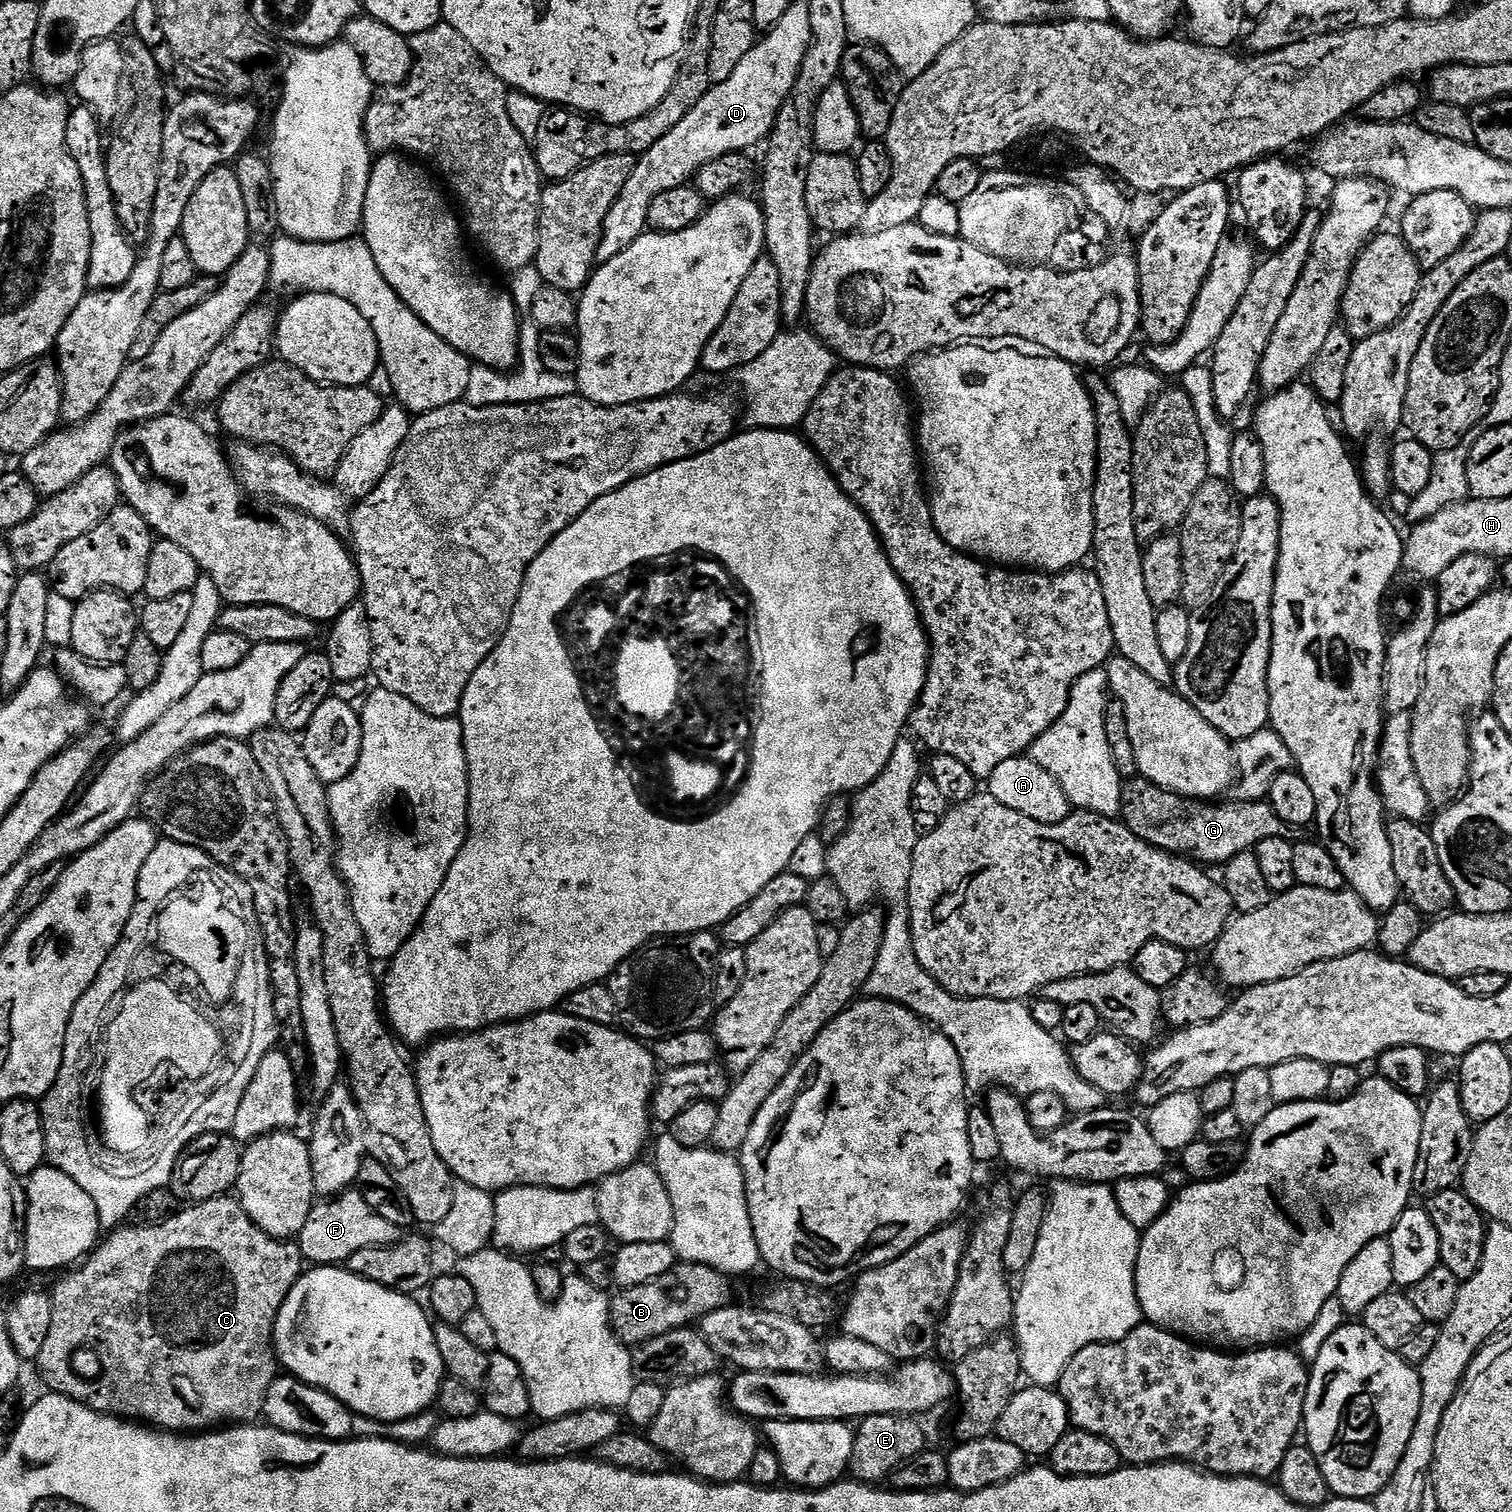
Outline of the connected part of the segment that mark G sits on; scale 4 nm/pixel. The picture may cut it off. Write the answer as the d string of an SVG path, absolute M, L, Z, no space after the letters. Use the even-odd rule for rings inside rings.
M1132 778L1122 787L1120 816L1122 823L1135 836L1142 838L1154 848L1183 856L1201 865L1223 866L1234 854L1251 852L1266 838L1286 838L1295 841L1297 829L1291 828L1278 814L1274 814L1271 804L1264 800L1236 800L1232 804L1224 802L1201 802L1180 796L1177 792L1167 792L1154 782L1143 778Z

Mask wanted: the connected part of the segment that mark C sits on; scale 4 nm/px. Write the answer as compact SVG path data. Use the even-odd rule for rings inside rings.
M231 1195L219 1196L201 1204L185 1207L161 1224L139 1226L140 1228L128 1227L121 1226L115 1229L109 1235L112 1237L108 1241L105 1239L79 1267L72 1270L77 1272L69 1271L69 1276L58 1281L56 1289L51 1289L50 1334L46 1334L46 1343L35 1359L35 1363L40 1364L41 1378L52 1387L49 1389L53 1393L69 1396L73 1402L85 1404L91 1411L102 1416L115 1416L125 1422L140 1421L169 1434L200 1434L217 1426L248 1426L259 1421L264 1414L266 1394L278 1375L278 1357L274 1343L276 1319L290 1290L299 1282L306 1268L299 1243L277 1240L275 1236L263 1232L246 1214L239 1199ZM83 1348L93 1348L100 1359L100 1377L97 1380L83 1380L79 1370L72 1365L76 1352L82 1351Z

